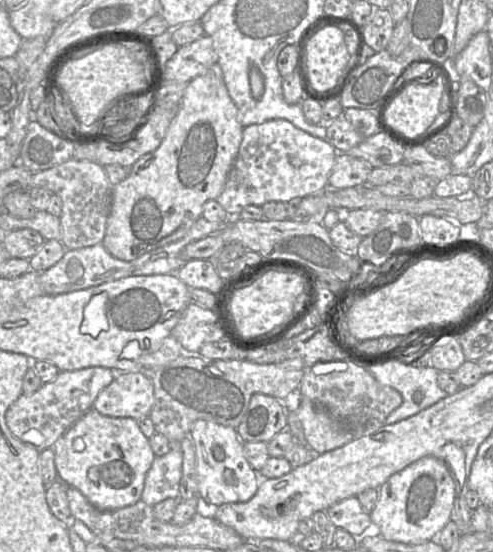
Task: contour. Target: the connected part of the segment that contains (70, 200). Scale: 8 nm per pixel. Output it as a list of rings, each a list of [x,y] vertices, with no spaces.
[[[71,158],[49,169],[33,173],[25,190],[34,187],[47,188],[61,198],[61,243],[66,250],[102,243],[113,195],[113,186],[107,178],[104,166],[96,161]]]

